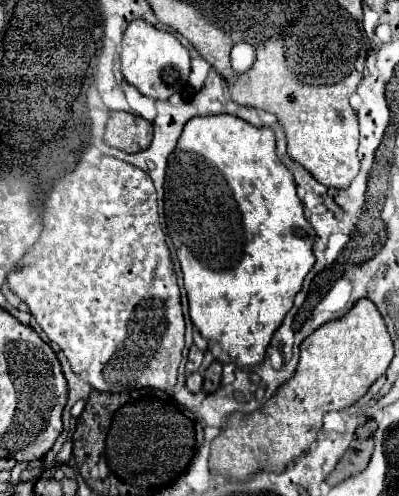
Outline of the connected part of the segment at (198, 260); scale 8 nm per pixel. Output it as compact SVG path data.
M215 114L215 116L195 116L195 118L191 118L185 124L183 132L181 132L177 148L169 156L167 178L165 178L164 212L167 228L169 228L169 234L173 238L175 252L177 252L177 258L181 262L181 270L183 270L185 290L187 290L187 298L189 298L189 314L191 314L193 324L201 332L201 336L209 342L211 354L221 364L233 362L239 368L261 364L265 360L267 346L271 342L273 332L279 328L279 324L283 322L285 314L291 310L293 298L301 290L303 278L307 276L307 272L311 270L311 266L315 262L315 256L313 256L315 232L313 232L313 226L303 216L303 206L301 206L301 200L297 198L297 190L295 190L291 172L283 166L283 162L275 154L273 130L267 128L267 126L263 126L263 128L249 126L249 122L245 122L245 120L237 118L237 116L231 116L231 114Z

